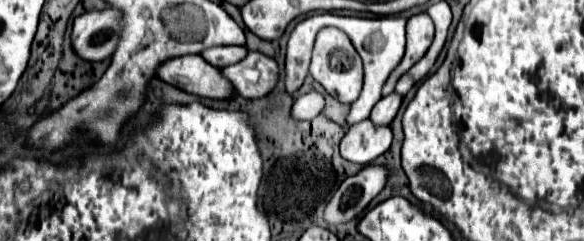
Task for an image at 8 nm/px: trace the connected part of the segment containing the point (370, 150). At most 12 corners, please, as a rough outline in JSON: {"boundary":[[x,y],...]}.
{"boundary":[[391,126],[347,128],[341,156],[367,166],[389,150]]}

